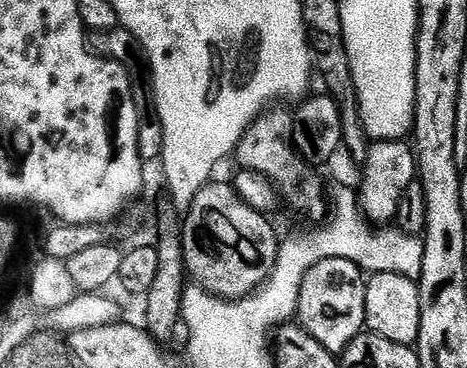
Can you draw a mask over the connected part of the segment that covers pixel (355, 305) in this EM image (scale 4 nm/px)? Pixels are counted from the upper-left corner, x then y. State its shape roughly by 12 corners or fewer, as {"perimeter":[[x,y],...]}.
{"perimeter":[[325,259],[302,280],[297,314],[319,344],[362,337],[367,278]]}

